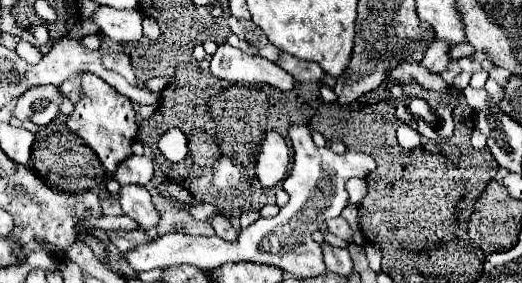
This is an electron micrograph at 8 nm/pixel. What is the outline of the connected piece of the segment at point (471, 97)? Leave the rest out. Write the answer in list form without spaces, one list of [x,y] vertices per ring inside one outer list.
[[[467,86],[463,90],[463,93],[467,104],[475,112],[478,112],[478,110],[484,110],[484,108],[488,108],[488,100],[490,100],[490,96],[488,96],[488,93],[484,88],[474,89],[470,86]]]

